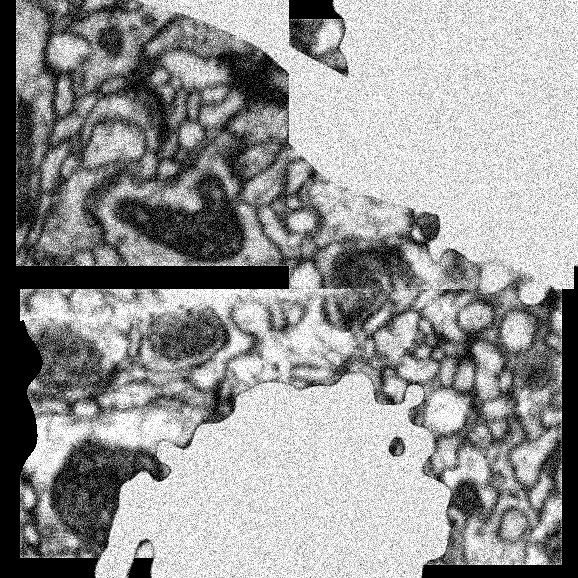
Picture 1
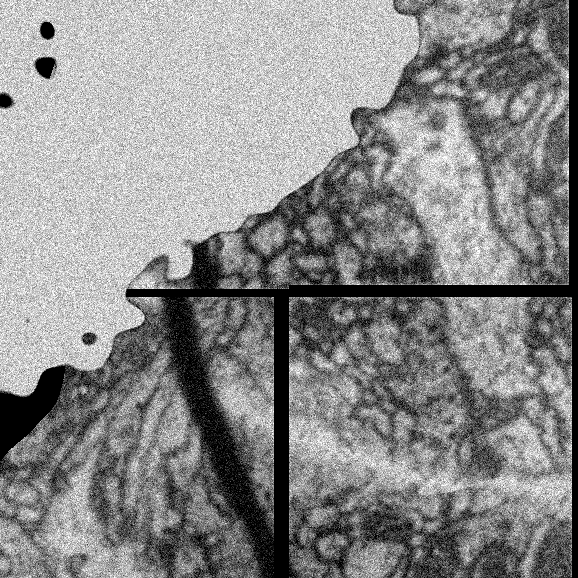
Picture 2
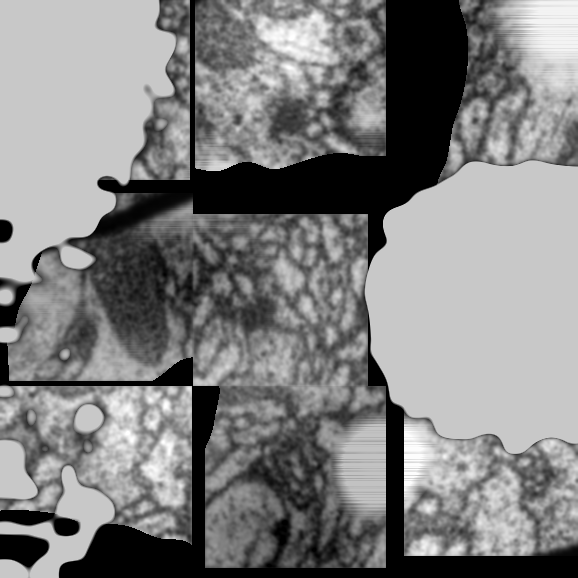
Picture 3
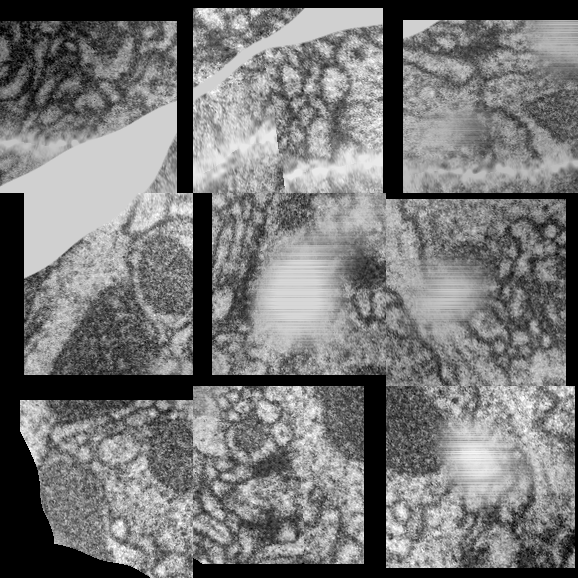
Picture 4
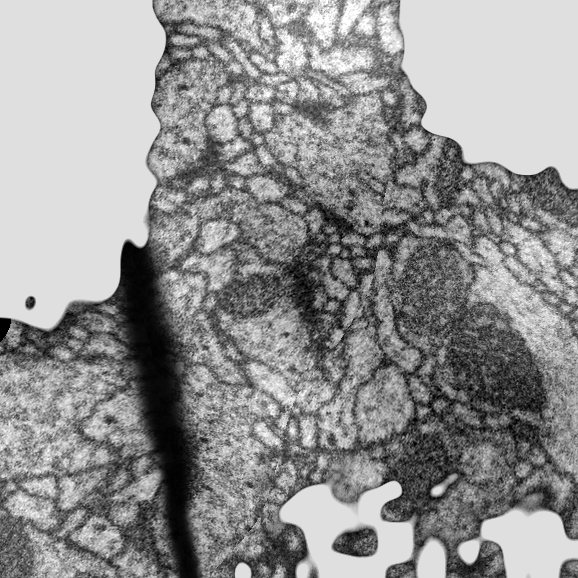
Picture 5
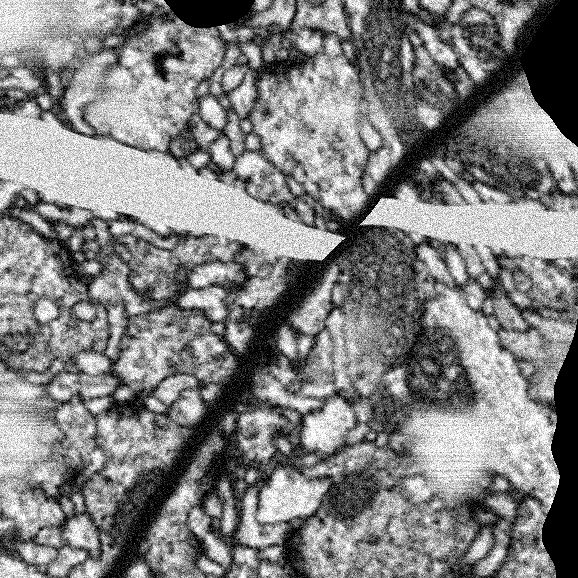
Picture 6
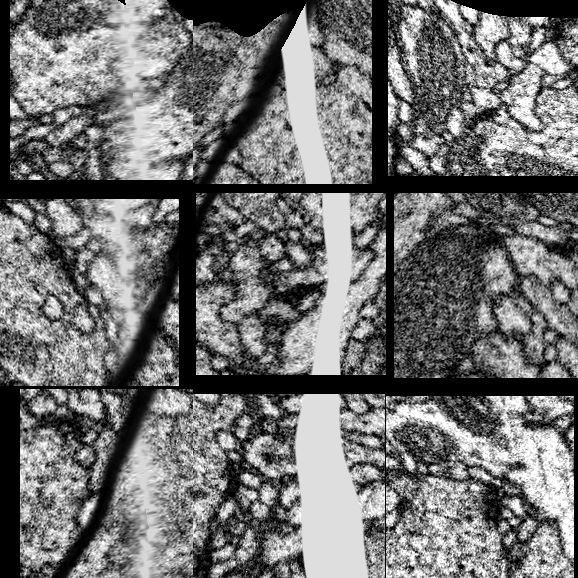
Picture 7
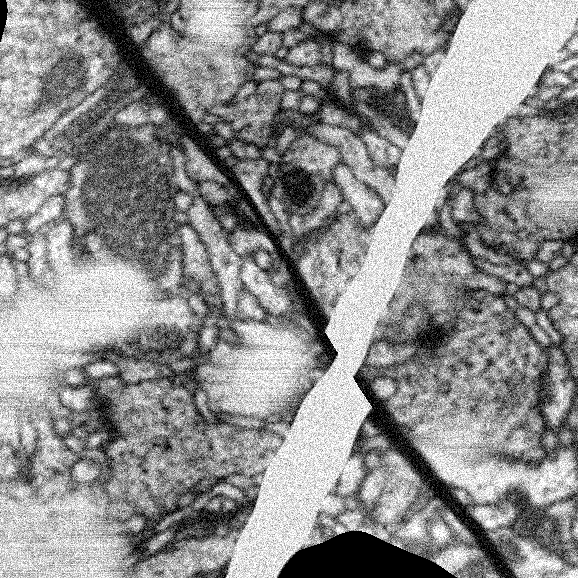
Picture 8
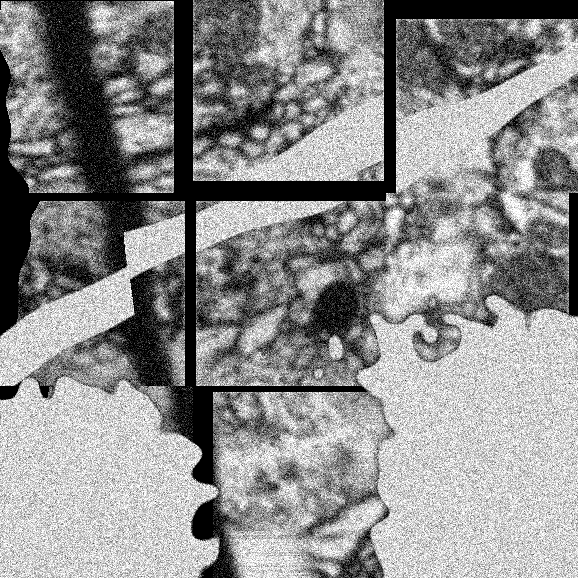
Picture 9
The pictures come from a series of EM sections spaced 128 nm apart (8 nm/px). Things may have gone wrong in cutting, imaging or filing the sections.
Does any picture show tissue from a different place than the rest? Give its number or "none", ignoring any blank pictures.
1

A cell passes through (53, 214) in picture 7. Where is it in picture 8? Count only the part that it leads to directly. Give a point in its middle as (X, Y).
(421, 82)

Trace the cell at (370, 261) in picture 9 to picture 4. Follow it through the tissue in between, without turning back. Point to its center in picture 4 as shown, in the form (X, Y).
(224, 240)

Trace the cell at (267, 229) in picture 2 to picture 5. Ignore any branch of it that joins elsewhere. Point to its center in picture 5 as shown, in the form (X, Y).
(216, 235)

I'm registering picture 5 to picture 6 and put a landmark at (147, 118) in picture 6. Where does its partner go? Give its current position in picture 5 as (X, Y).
(159, 145)

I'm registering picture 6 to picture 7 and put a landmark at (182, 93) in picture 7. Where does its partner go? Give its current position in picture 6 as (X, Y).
(129, 64)

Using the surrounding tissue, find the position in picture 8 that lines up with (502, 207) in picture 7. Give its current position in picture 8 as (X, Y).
(85, 130)

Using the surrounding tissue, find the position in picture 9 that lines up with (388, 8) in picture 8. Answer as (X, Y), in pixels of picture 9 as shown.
(163, 125)

